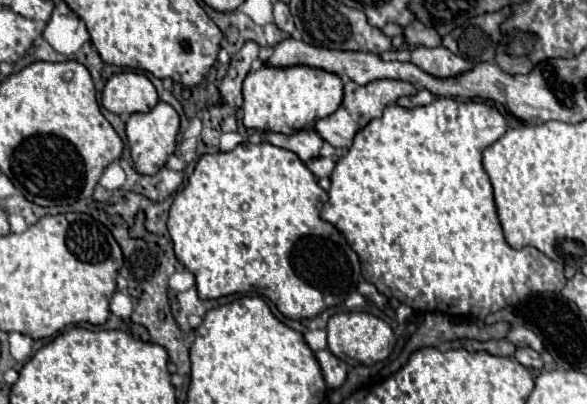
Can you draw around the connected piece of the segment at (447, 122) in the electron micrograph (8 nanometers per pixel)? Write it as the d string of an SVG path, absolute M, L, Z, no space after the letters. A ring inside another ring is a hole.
M436 97L434 103L424 105L424 107L414 107L414 109L406 109L400 107L396 103L388 105L384 109L384 115L378 119L372 119L368 125L364 125L356 137L352 147L348 149L346 155L342 155L330 175L330 191L328 191L328 201L324 203L320 217L332 225L338 227L338 231L342 231L342 235L346 237L346 241L350 243L350 247L358 253L360 257L360 265L362 265L362 275L366 277L366 281L374 283L376 289L380 293L384 293L386 297L394 297L404 305L410 305L416 311L440 311L446 315L474 315L478 319L484 319L488 313L496 313L498 309L510 307L520 303L524 297L530 295L530 291L536 293L556 293L562 291L566 277L564 277L564 265L556 263L552 259L548 259L542 251L538 251L536 247L524 247L524 249L512 249L502 233L502 225L496 213L496 203L492 201L492 183L488 179L488 173L482 167L482 151L486 147L490 147L496 139L500 139L506 133L508 125L504 115L484 103L484 101L454 101L454 99L446 99L446 97Z

